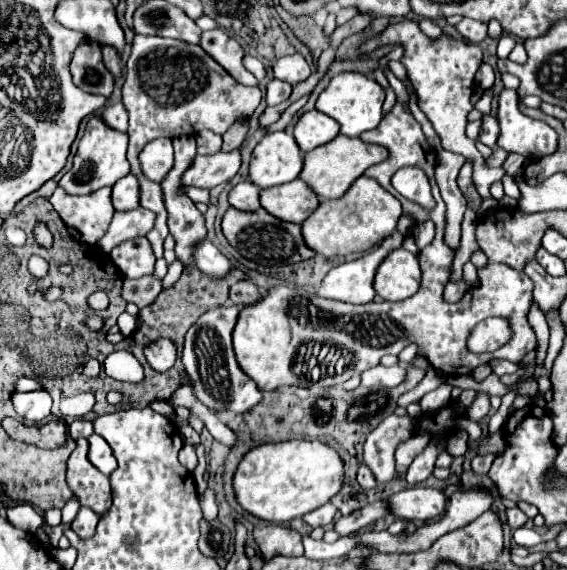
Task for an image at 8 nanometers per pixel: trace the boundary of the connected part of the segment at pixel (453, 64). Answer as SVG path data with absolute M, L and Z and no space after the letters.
M401 20L397 24L387 26L377 36L365 40L359 46L359 54L371 54L383 46L393 46L393 44L403 48L403 56L399 62L405 66L407 76L419 96L419 108L429 116L435 132L441 138L443 148L463 154L465 158L473 158L473 180L477 184L477 192L481 194L481 198L491 196L489 186L493 182L501 180L505 176L505 170L503 168L485 168L483 156L475 148L475 142L465 136L467 114L473 110L473 104L469 102L469 98L473 94L473 76L483 62L481 48L475 44L457 40L445 32L439 38L429 38L419 30L415 20Z

